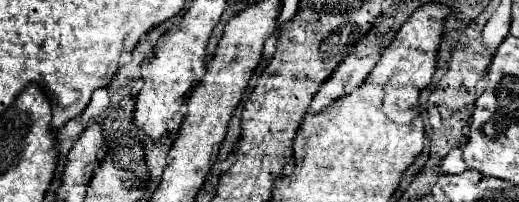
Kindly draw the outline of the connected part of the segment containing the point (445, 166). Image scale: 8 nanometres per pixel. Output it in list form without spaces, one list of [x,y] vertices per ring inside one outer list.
[[[452,149],[446,155],[446,159],[442,159],[442,163],[440,163],[440,171],[442,173],[462,173],[464,169],[466,169],[466,165],[464,165],[460,149]]]

